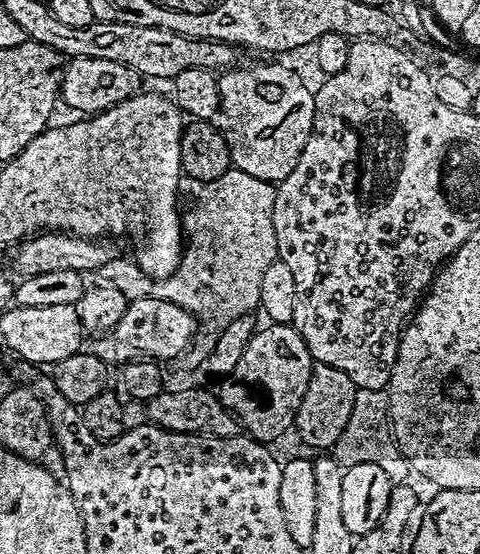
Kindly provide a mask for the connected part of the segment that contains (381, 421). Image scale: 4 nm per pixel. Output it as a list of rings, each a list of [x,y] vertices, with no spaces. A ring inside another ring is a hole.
[[[359,389],[348,427],[345,428],[344,435],[338,440],[332,453],[338,464],[343,467],[377,461],[381,469],[388,471],[390,481],[395,485],[407,484],[411,480],[409,477],[414,473],[394,437],[390,419],[390,395],[387,390]]]

